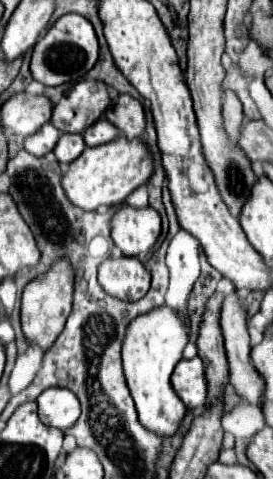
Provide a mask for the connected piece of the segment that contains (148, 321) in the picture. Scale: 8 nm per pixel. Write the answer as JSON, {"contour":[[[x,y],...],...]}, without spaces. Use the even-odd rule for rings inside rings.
{"contour":[[[156,307],[146,315],[138,315],[130,321],[126,337],[122,343],[122,365],[128,381],[128,389],[134,397],[140,423],[154,433],[170,437],[178,431],[180,421],[184,419],[186,407],[170,385],[170,375],[176,363],[182,359],[182,351],[188,343],[188,331],[180,315],[168,307]]]}

